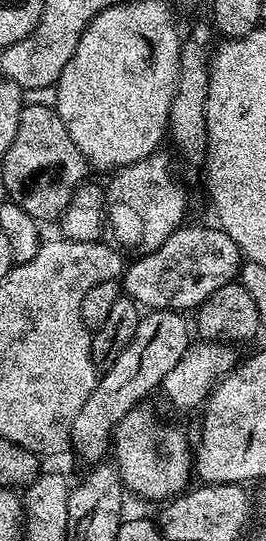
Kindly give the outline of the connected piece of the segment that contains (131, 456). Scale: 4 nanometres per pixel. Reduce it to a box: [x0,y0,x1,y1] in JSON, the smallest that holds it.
[111,408,195,500]

